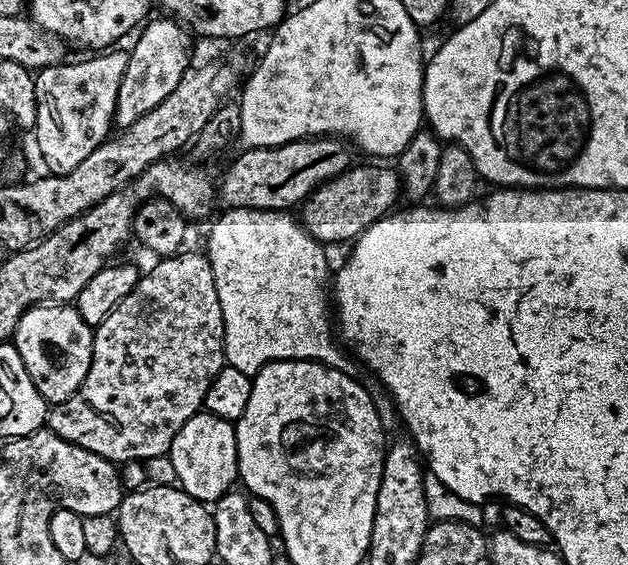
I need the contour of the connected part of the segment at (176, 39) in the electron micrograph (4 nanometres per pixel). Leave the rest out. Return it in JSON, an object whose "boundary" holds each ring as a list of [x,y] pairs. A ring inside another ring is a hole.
{"boundary":[[[173,17],[161,18],[151,18],[141,28],[142,36],[135,41],[134,52],[132,50],[129,52],[126,73],[120,83],[120,93],[114,110],[115,128],[123,129],[132,126],[149,110],[160,105],[176,89],[185,71],[192,66],[192,60],[190,60],[191,32]]]}

